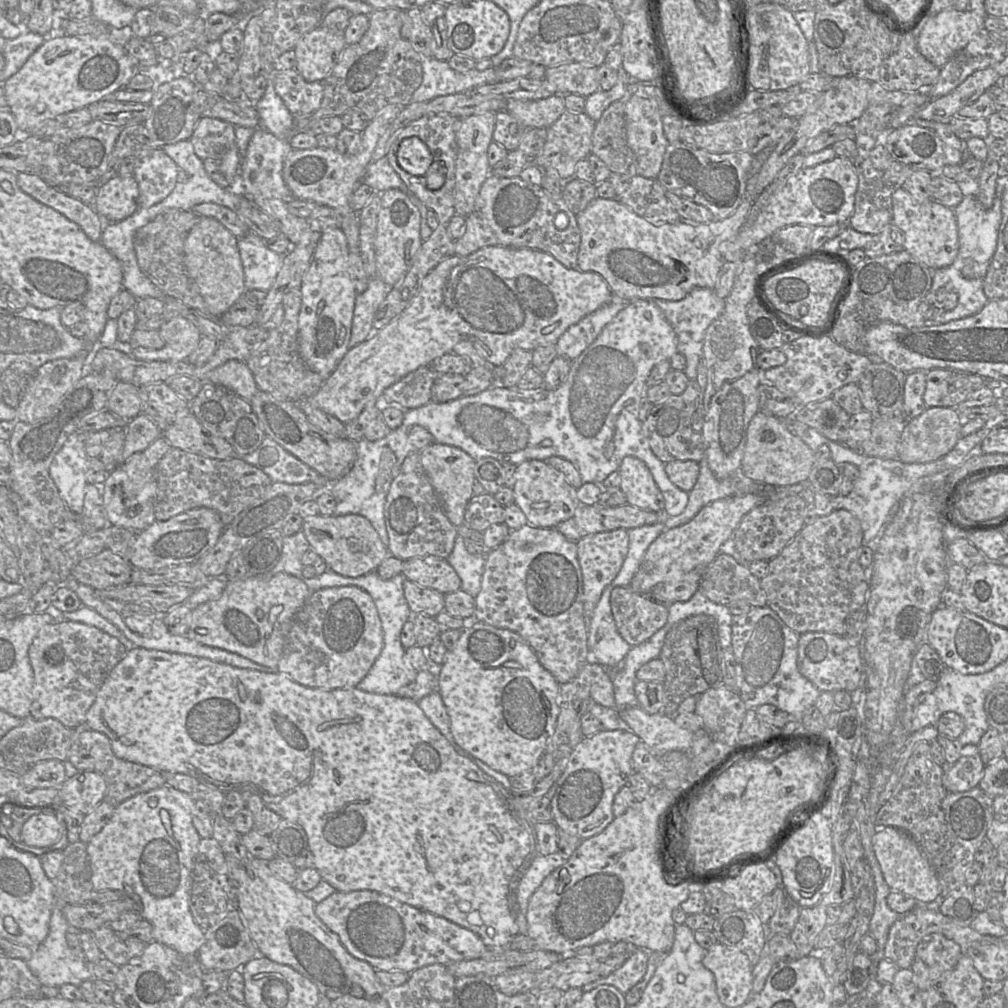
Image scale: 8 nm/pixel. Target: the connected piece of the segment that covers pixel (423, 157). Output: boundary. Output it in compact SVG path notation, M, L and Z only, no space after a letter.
M409 137L401 141L397 159L402 169L414 176L425 175L433 162L428 146L418 137Z

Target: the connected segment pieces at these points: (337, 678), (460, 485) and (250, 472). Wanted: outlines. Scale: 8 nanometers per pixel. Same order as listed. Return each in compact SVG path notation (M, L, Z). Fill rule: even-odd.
M356 586L324 588L313 592L296 614L276 667L309 688L354 688L381 654L384 637L372 597Z
M438 443L426 446L417 453L427 477L442 502L447 518L456 527L463 525L467 503L474 496L475 460L460 448Z
M171 448L158 462L156 476L154 513L157 521L166 521L192 509L209 508L219 514L225 527L272 484L262 470L248 464L242 457L217 460L177 448Z

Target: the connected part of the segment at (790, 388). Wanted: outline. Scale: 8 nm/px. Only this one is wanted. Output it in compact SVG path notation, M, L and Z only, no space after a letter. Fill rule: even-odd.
M801 336L784 343L780 350L785 354L784 364L761 372L761 384L775 386L781 392L799 401L800 406L831 398L839 388L857 384L862 373L872 363L867 354L847 350L830 336L813 338Z

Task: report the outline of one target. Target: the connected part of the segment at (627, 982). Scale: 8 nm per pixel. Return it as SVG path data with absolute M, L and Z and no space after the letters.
M638 949L623 963L623 965L608 975L596 979L598 985L610 985L624 995L642 980L647 970L649 951Z

